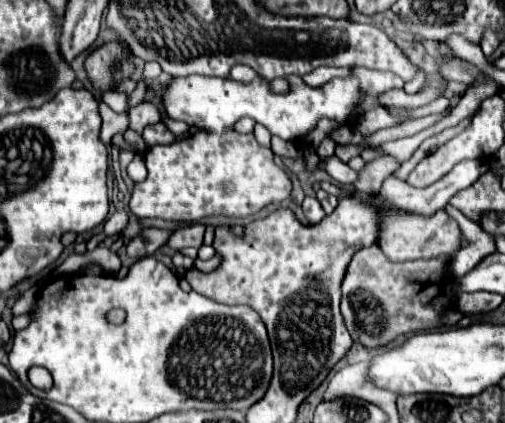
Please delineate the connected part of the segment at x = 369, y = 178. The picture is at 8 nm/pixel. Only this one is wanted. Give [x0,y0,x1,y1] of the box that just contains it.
[352,155,400,195]

